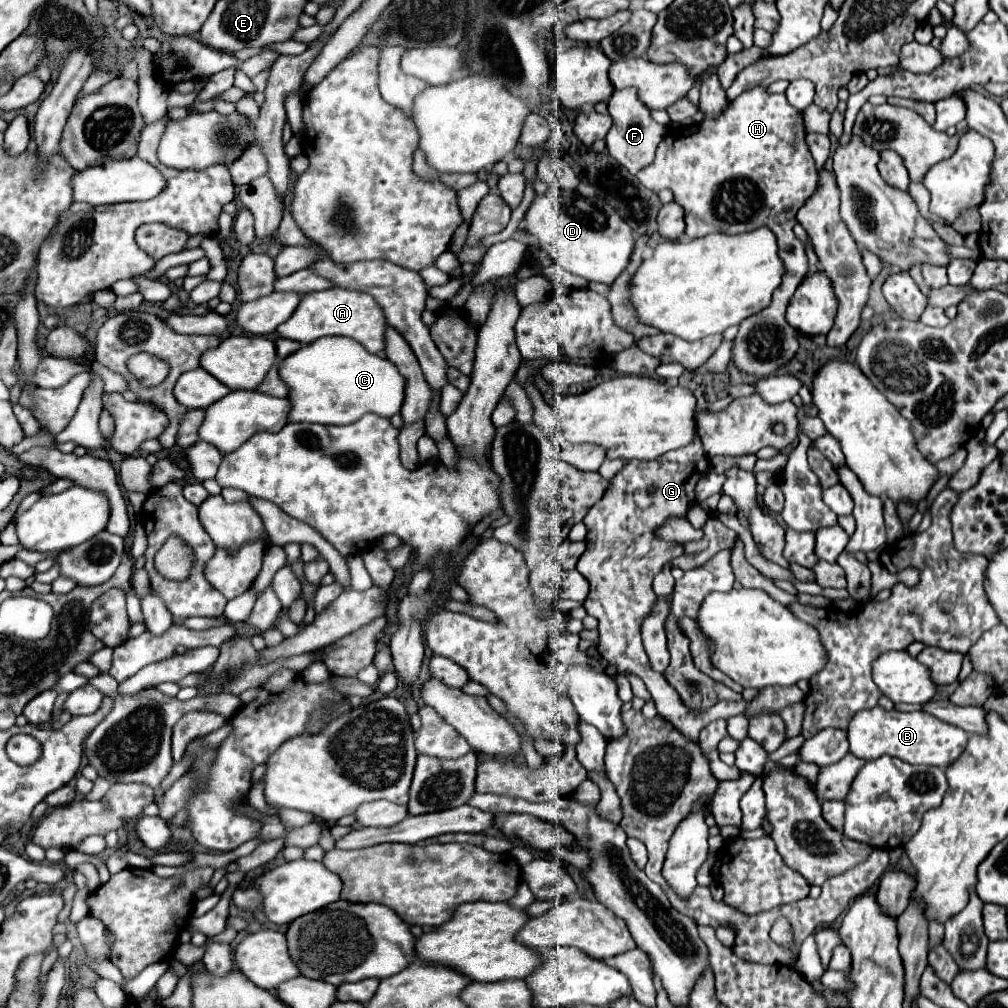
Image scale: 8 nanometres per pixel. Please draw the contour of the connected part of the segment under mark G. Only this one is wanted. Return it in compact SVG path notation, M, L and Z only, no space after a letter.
M699 437L695 439L695 443L691 443L691 447L667 451L659 459L651 459L651 461L633 459L633 461L629 461L611 479L611 483L615 483L615 487L611 487L611 491L607 491L607 495L603 495L603 499L599 503L595 503L595 507L591 507L591 511L585 515L583 523L587 525L587 549L577 561L577 569L591 583L591 591L589 591L589 597L585 599L583 607L591 617L595 617L599 621L599 645L597 645L597 649L599 649L601 657L613 669L617 669L617 673L621 673L621 675L625 675L625 673L639 675L645 681L651 697L655 699L657 711L663 717L667 717L679 731L683 731L683 735L687 735L691 739L697 739L699 731L703 727L707 727L711 721L723 719L725 715L733 717L733 715L743 713L747 703L745 701L719 701L709 711L701 711L701 713L689 711L681 703L675 689L671 689L671 685L665 681L665 677L651 671L651 667L647 663L645 649L643 649L643 641L641 641L641 625L643 625L643 619L647 619L647 615L651 615L651 611L655 607L655 593L651 589L653 577L663 569L663 565L669 559L683 555L683 547L679 543L665 543L665 541L657 539L651 531L655 531L667 517L687 513L687 507L695 501L695 485L707 471L709 471L709 459L703 455L703 447L699 443Z

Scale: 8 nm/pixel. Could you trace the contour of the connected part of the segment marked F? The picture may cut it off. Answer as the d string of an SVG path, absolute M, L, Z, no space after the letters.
M625 87L625 89L617 89L609 103L607 103L609 115L613 117L613 125L605 137L607 141L607 151L611 153L611 157L615 157L627 171L631 171L631 175L635 175L643 165L651 163L651 159L655 157L655 147L661 143L663 135L667 133L667 127L657 123L651 117L651 111L643 105L643 101L637 95L637 89L633 87Z

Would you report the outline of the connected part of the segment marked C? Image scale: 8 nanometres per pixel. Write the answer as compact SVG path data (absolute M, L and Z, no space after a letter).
M319 337L279 363L279 377L289 387L289 421L347 425L365 413L393 417L403 403L405 379L389 359L371 355L355 339Z

